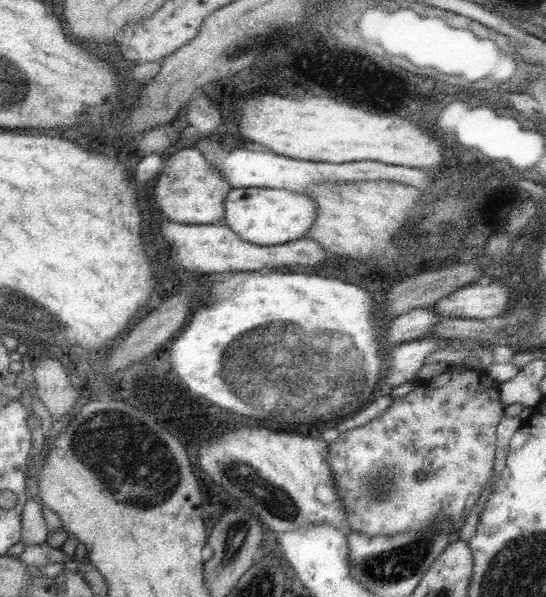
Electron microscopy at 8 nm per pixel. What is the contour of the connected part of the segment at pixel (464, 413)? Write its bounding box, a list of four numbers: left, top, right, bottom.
[326,365,504,542]

